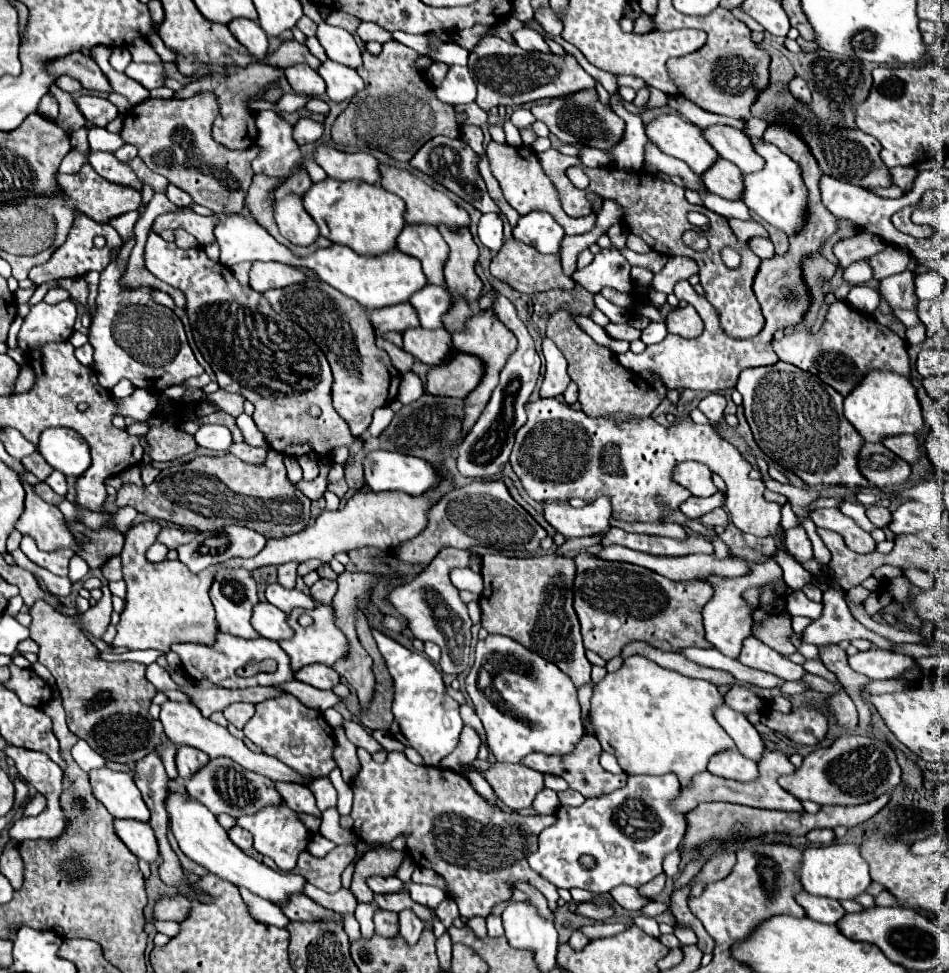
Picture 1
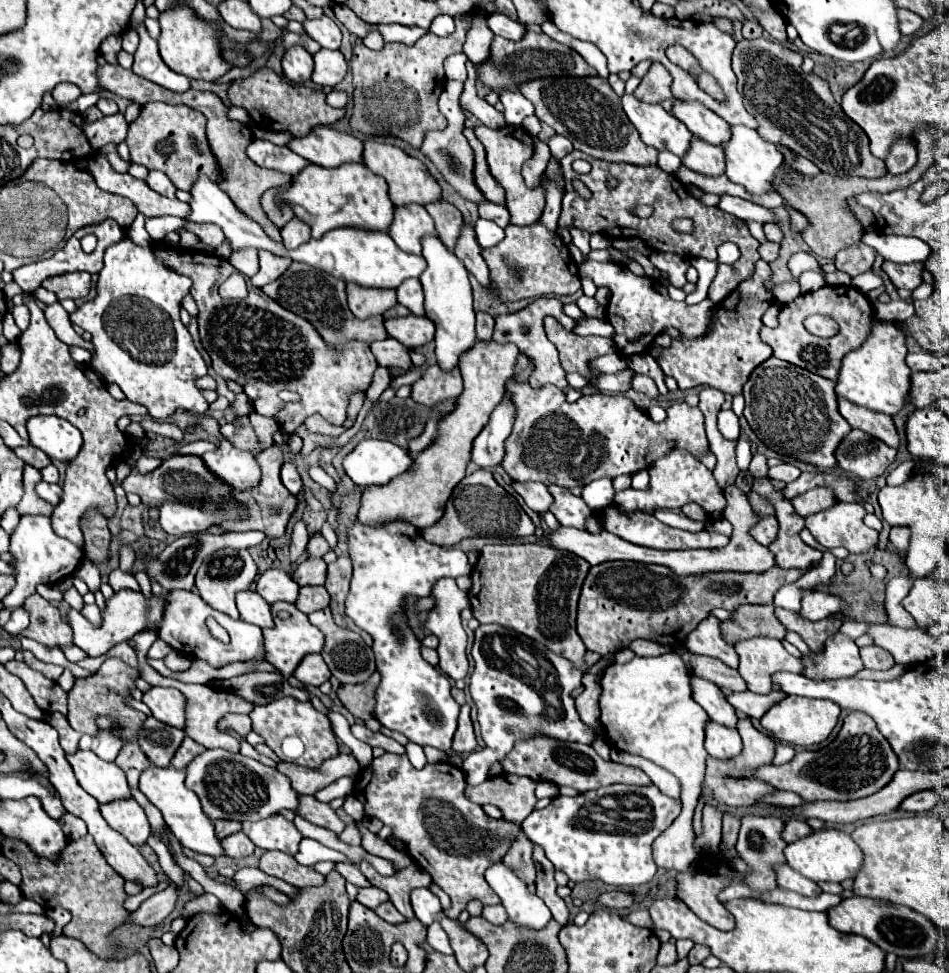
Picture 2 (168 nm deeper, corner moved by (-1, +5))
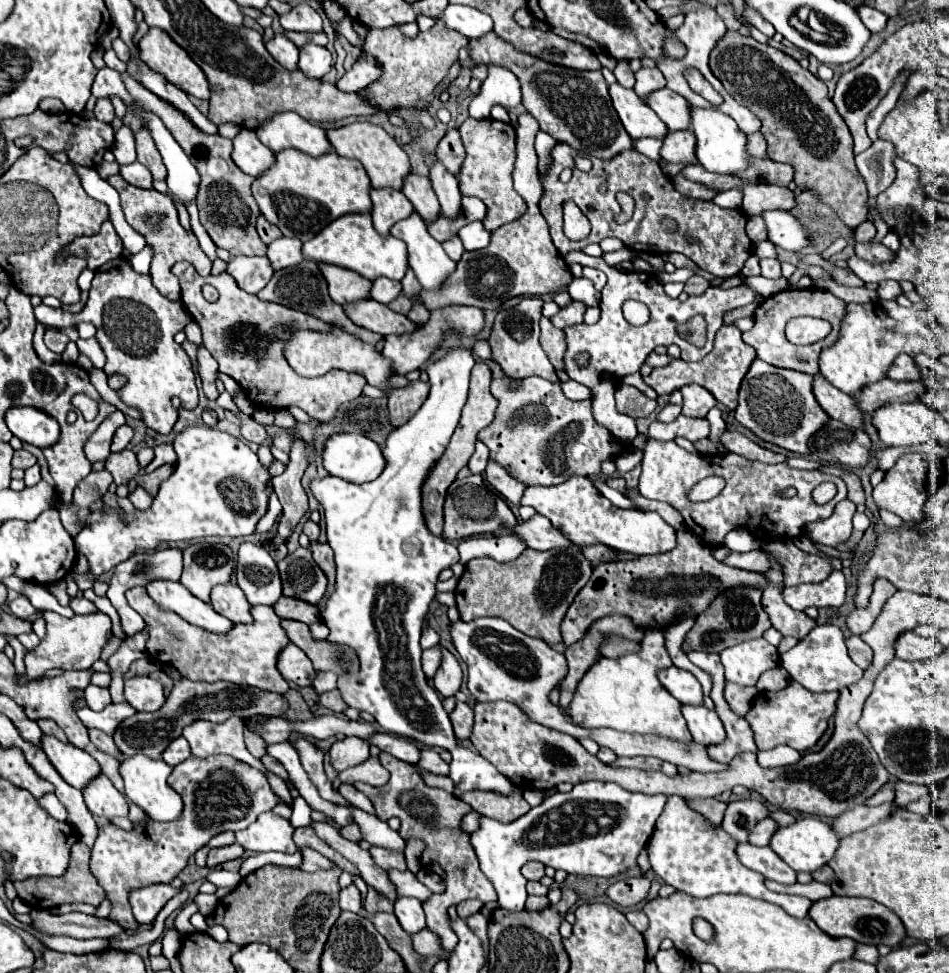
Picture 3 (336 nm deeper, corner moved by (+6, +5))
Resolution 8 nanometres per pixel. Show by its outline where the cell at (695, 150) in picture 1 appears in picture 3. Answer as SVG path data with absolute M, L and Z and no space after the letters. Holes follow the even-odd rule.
M612 83L610 97L626 133L632 139L640 139L640 137L664 139L668 127L656 117L656 113L652 113L652 109L632 89L622 87L620 83Z

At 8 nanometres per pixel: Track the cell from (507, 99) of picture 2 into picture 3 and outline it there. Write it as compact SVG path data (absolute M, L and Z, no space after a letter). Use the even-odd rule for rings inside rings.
M494 63L488 65L488 77L482 83L480 95L476 95L470 103L470 117L490 117L492 105L502 105L506 109L516 109L520 105L518 77L512 71Z

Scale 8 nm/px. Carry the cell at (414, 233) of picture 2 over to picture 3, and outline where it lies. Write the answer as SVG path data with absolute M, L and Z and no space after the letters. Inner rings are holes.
M388 187L372 189L370 199L372 199L370 215L380 235L390 235L390 227L414 211L412 203L404 197L404 193L396 189L388 189Z

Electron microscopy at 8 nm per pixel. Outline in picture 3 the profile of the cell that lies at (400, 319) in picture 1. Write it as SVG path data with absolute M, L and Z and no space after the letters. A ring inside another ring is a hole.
M324 263L316 265L322 271L324 279L328 281L328 293L332 301L336 301L338 305L352 303L356 299L368 299L368 289L372 285L368 279L336 265L324 265Z

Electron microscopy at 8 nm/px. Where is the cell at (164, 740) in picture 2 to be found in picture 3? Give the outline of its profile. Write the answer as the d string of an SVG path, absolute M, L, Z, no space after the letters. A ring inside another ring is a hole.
M186 677L174 683L174 689L160 711L154 713L136 713L130 717L130 721L124 721L112 735L116 747L126 757L132 755L146 755L152 759L158 759L162 751L182 735L182 729L198 719L210 721L210 723L224 723L230 717L242 717L250 719L252 715L282 715L288 709L288 703L278 693L260 693L260 689L244 687L244 685L232 685L228 681L216 681L212 685L202 681L188 681Z

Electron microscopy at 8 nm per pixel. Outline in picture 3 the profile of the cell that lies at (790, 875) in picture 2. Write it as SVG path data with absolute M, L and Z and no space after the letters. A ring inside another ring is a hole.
M740 843L738 857L748 869L762 873L766 879L784 885L796 883L796 873L770 847L752 847L748 843Z

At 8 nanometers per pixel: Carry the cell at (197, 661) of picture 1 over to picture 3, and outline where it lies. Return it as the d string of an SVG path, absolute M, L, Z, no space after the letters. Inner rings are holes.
M156 579L146 585L148 595L164 609L172 609L180 617L184 617L188 623L198 625L202 629L208 629L212 633L226 633L232 623L226 617L220 617L220 613L212 611L208 603L194 597L184 585Z

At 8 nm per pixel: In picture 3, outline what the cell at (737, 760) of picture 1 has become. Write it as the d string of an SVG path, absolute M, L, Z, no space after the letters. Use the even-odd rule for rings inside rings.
M682 705L682 715L694 741L702 745L716 745L718 741L724 741L724 727L712 709L704 705Z

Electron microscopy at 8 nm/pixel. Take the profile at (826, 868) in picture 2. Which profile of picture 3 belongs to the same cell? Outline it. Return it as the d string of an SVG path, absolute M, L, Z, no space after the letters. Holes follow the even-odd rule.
M802 817L796 819L792 825L778 827L770 839L770 849L774 849L774 853L780 855L794 871L814 873L816 869L826 865L828 859L832 859L838 849L838 837L836 833L832 833L832 827L818 817Z

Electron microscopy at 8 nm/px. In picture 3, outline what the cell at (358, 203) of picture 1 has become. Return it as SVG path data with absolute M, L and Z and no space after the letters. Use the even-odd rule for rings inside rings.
M284 149L274 155L276 161L252 183L252 193L262 215L276 225L282 235L298 237L304 243L340 215L370 211L368 175L356 159L340 157L334 151L312 157L298 149Z

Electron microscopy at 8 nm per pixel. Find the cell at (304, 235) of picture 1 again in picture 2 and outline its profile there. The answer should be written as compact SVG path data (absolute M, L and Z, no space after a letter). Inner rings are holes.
M293 217L283 229L281 229L281 237L287 249L297 249L301 243L311 239L311 229L305 221Z

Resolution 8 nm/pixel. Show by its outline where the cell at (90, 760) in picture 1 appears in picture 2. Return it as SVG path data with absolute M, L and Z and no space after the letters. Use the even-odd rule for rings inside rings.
M99 717L99 727L101 727L101 733L97 737L91 737L91 735L81 737L79 749L83 749L83 751L89 749L105 761L115 761L115 755L123 747L123 741L119 741L119 737L115 737L111 733L115 723L109 717Z

